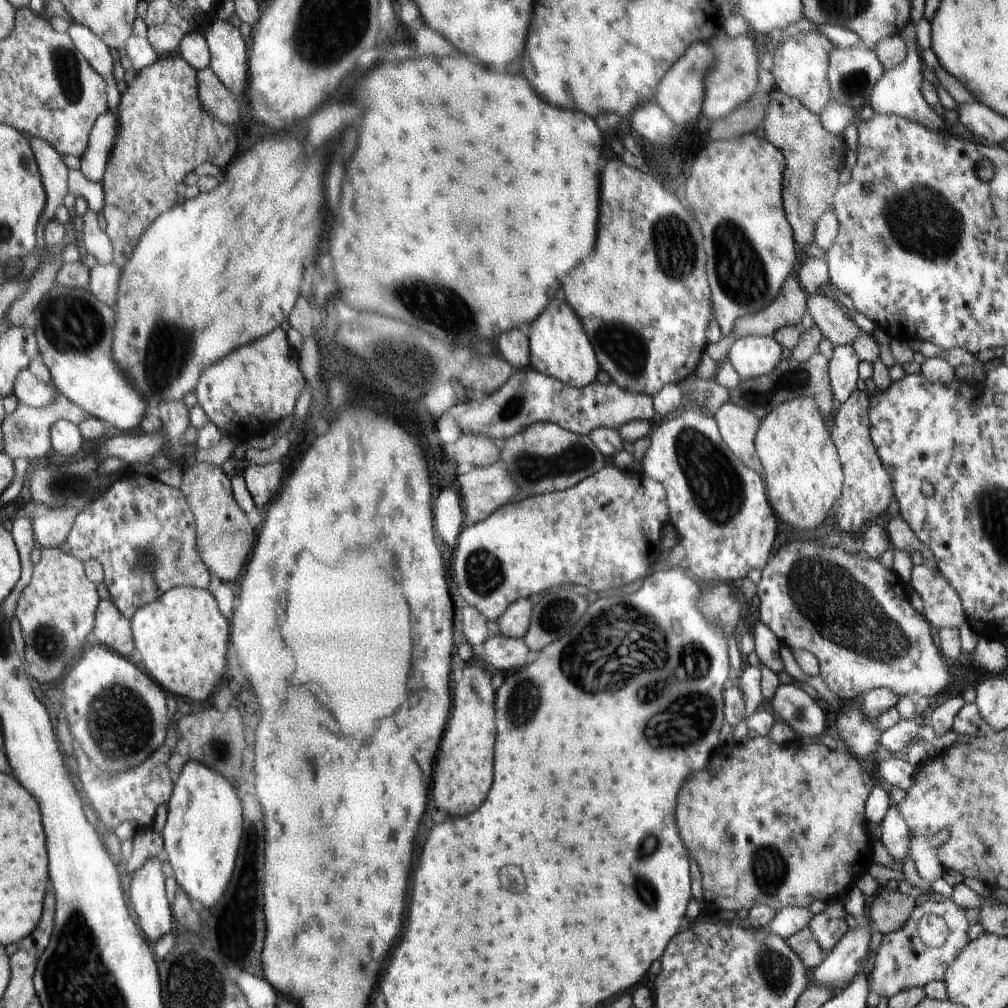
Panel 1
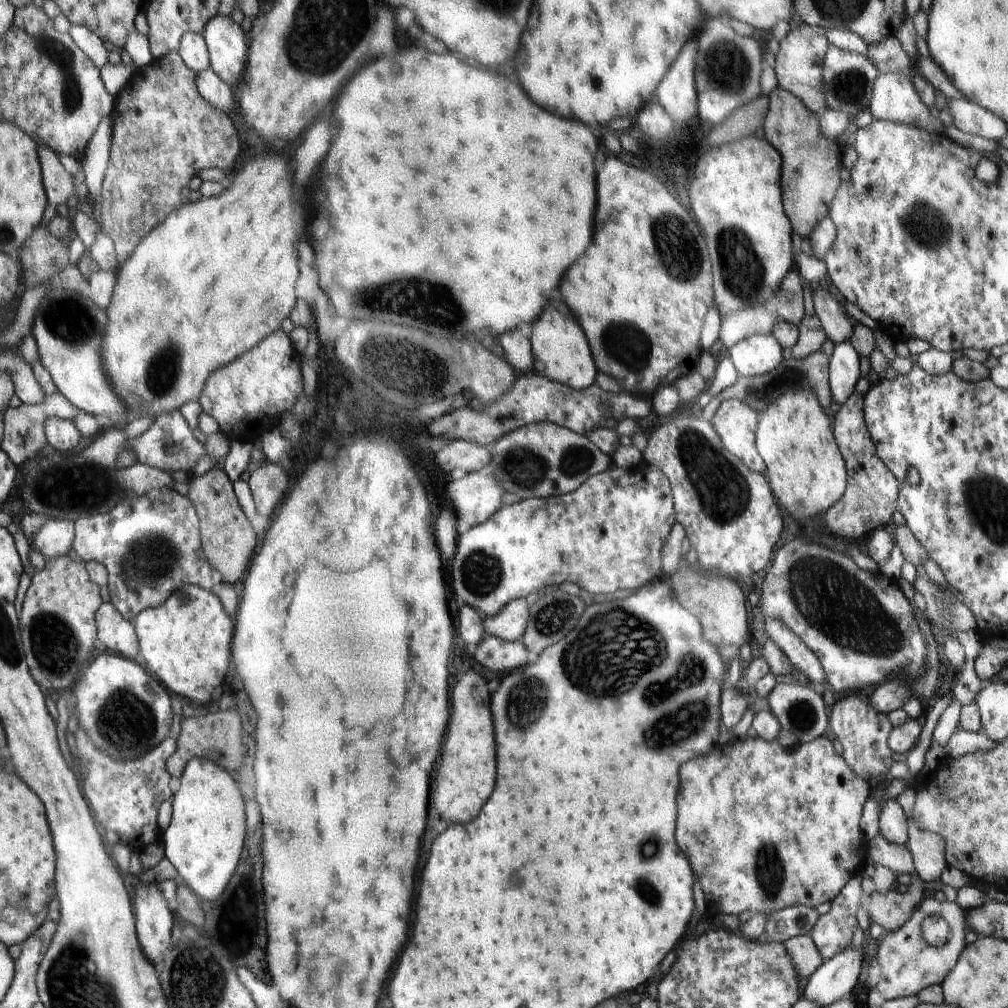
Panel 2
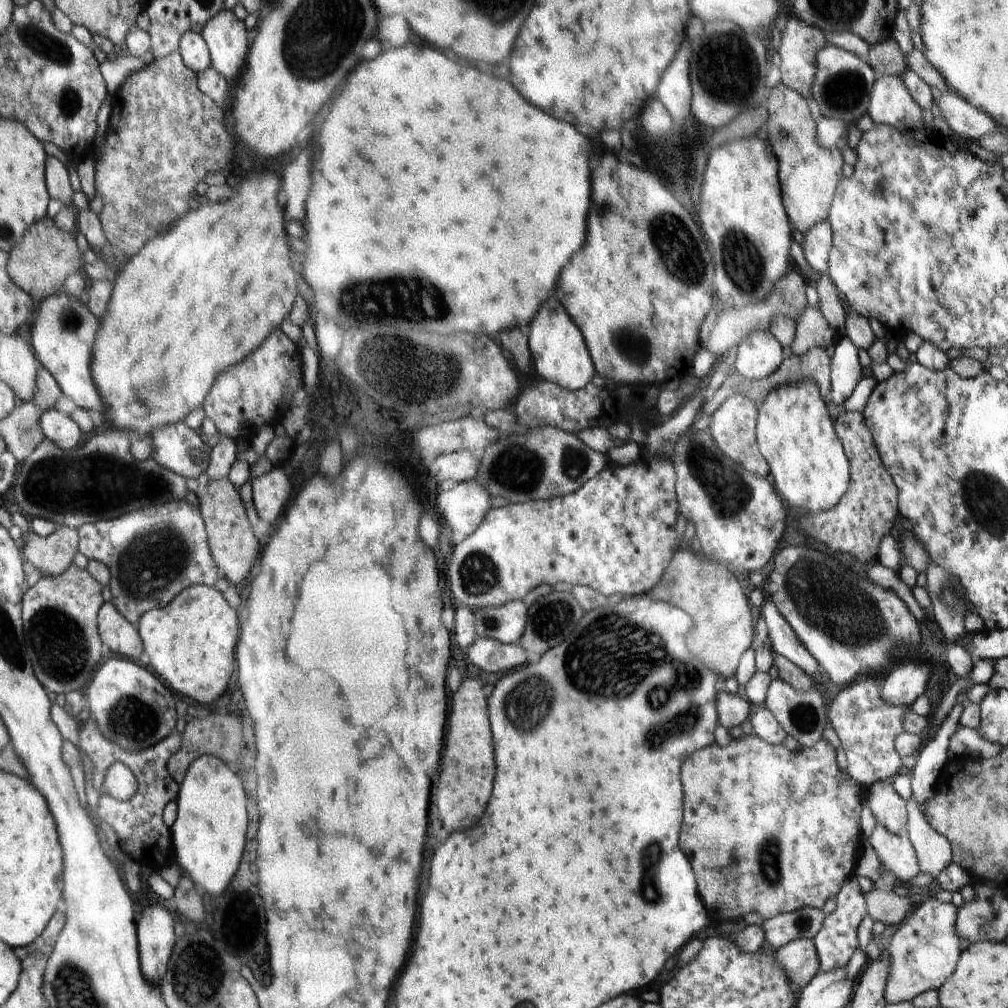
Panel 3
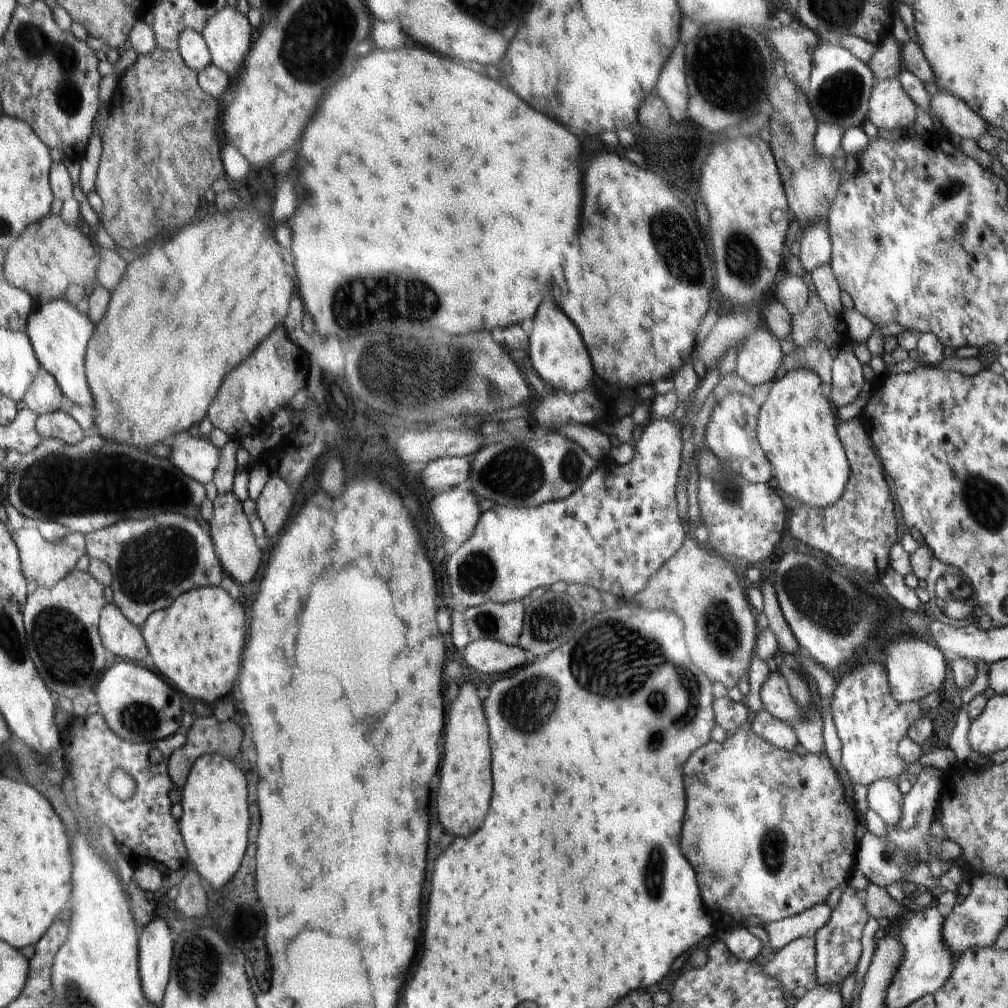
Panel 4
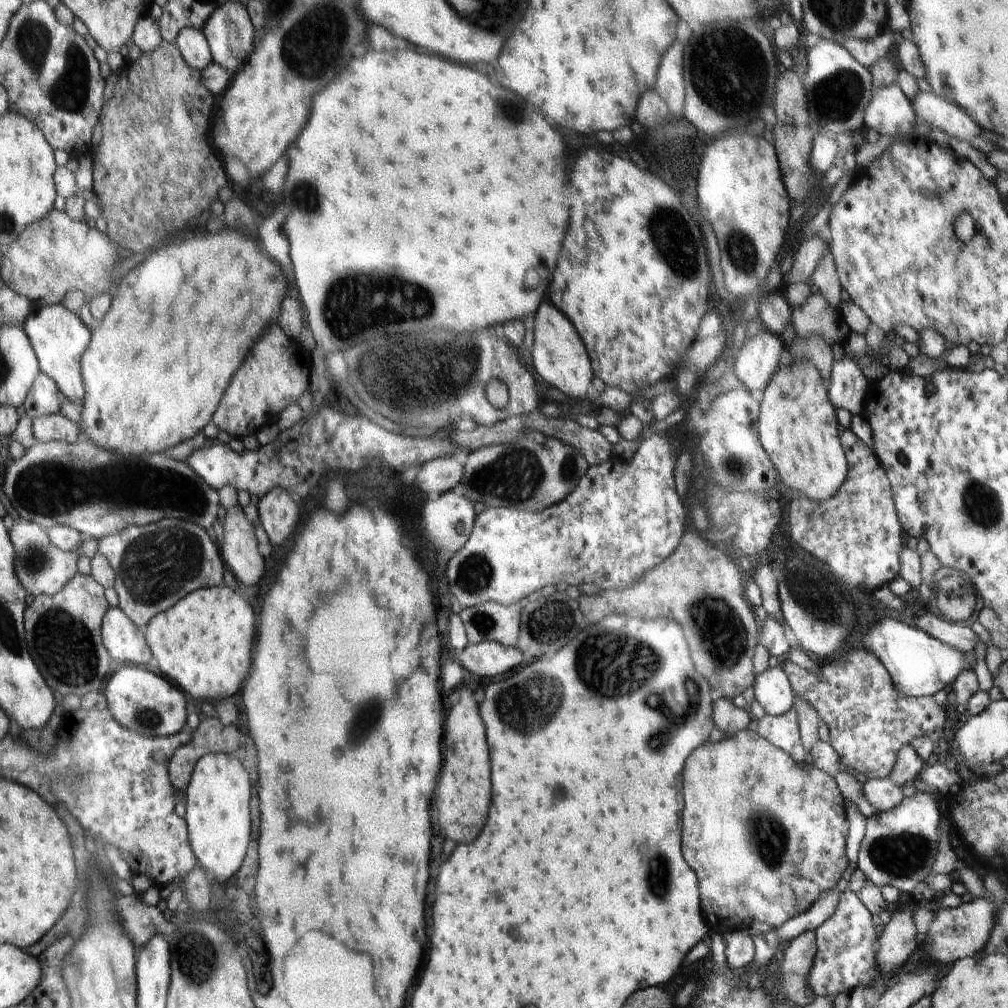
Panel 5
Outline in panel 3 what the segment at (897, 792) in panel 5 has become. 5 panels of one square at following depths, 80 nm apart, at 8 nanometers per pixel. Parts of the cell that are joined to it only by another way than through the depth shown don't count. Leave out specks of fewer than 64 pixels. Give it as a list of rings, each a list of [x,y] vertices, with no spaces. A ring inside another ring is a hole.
[[[891,780],[872,784],[863,795],[864,804],[868,804],[876,821],[886,832],[900,836],[906,830],[906,801],[896,793]]]

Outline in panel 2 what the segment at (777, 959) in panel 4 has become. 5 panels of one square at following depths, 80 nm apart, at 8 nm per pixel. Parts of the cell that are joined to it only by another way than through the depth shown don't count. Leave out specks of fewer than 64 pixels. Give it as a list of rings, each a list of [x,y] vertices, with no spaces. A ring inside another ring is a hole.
[[[809,935],[796,936],[783,943],[796,968],[797,978],[805,983],[822,965],[823,959]]]

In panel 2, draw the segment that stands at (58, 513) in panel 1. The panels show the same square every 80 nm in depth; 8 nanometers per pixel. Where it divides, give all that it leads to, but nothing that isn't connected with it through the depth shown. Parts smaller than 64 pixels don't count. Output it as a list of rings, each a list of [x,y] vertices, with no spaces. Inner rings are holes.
[[[44,518],[42,526],[30,542],[33,550],[38,551],[45,560],[56,560],[67,555],[75,541],[75,524],[70,518]]]

